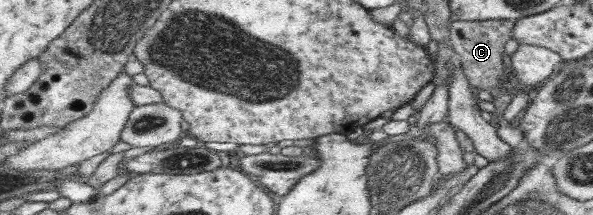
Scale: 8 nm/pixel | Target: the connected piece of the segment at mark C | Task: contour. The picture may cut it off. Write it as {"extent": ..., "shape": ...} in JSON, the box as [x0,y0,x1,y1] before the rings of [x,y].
{"extent":[448,20,513,91],"shape":[[[510,20],[454,21],[449,24],[448,46],[455,52],[455,61],[461,64],[472,89],[476,87],[488,91],[490,88],[499,88],[499,84],[506,81],[502,48],[506,40],[511,38],[513,24]]]}

